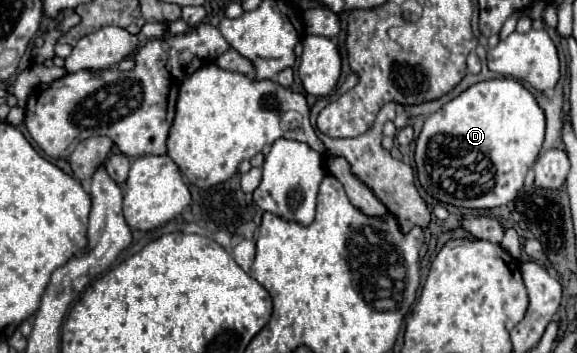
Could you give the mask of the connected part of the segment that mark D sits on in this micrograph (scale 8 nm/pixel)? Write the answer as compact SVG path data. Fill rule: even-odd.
M516 79L482 81L424 121L414 159L420 185L436 201L466 209L494 209L514 201L544 141L544 113Z

